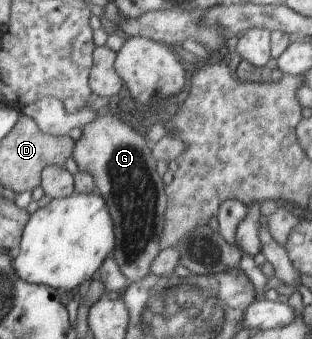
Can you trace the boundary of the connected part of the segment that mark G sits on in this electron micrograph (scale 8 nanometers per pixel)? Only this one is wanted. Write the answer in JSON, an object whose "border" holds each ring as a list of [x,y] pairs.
{"border":[[[107,110],[99,112],[100,116],[82,128],[82,138],[75,142],[73,152],[78,171],[90,174],[95,181],[96,192],[104,198],[114,224],[114,259],[120,272],[129,282],[139,282],[151,276],[150,264],[160,254],[160,238],[164,230],[164,212],[167,197],[163,178],[157,172],[157,162],[151,154],[151,144],[137,129],[130,126],[127,119],[118,118]]]}

